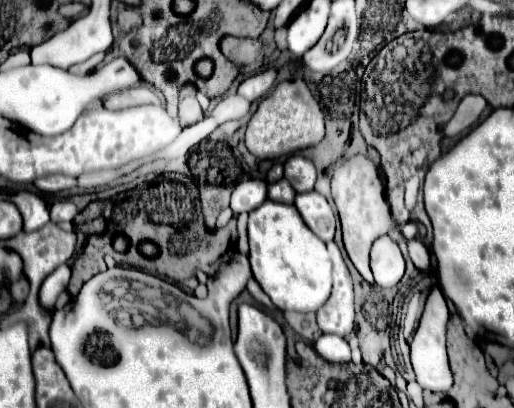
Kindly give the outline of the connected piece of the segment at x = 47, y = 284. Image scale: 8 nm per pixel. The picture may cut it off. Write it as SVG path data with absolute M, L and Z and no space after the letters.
M62 264L60 268L56 268L56 270L44 280L44 284L42 284L40 292L42 292L42 290L50 290L50 292L48 292L48 298L44 298L44 296L40 294L40 306L42 306L44 310L54 312L56 300L58 300L60 292L62 292L62 290L66 290L68 280L70 280L70 278L71 268L68 268L68 264Z

